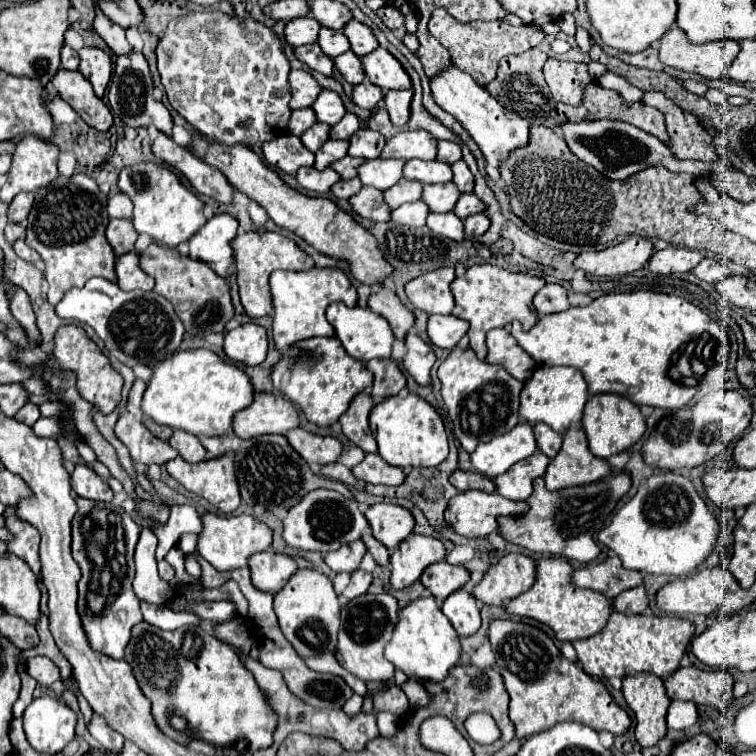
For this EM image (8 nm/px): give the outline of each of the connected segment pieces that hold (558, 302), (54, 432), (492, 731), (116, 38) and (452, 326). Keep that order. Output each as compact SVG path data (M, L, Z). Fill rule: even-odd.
M545 284L539 294L533 298L533 306L539 316L547 316L553 312L563 312L569 308L567 290L561 284Z
M39 418L31 428L41 438L59 438L59 434L61 434L57 418Z
M473 714L467 718L465 722L465 728L467 728L467 734L471 740L475 740L477 744L481 746L487 746L487 744L493 744L497 742L501 736L497 724L493 722L493 718L489 714Z
M97 8L97 16L95 16L93 28L107 42L107 46L113 50L113 54L125 56L125 54L133 52L133 46L125 38L125 30L121 26L113 24L109 18L105 18L105 14L99 8Z
M429 316L429 326L427 326L427 334L433 346L443 348L443 350L453 350L457 346L457 342L467 334L469 324L457 316Z

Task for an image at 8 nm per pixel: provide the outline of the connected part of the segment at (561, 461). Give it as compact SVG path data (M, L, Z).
M569 430L563 438L563 446L559 454L551 460L545 484L547 490L561 490L573 486L585 486L589 482L597 482L601 478L609 478L611 468L607 460L601 460L591 454L587 448L587 436L583 430Z

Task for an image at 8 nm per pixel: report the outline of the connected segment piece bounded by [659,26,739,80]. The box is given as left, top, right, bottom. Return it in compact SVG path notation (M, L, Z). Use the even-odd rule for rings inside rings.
M673 26L659 42L659 60L675 70L695 72L703 78L717 80L727 74L727 68L737 56L737 50L739 42L733 40L691 44L685 38L685 32Z

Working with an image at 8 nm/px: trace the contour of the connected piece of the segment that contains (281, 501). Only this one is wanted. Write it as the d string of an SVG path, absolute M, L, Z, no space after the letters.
M233 432L223 434L223 436L199 436L201 444L209 452L209 456L221 456L229 450L235 452L235 470L237 470L237 482L241 488L241 496L253 506L253 504L263 504L267 510L271 510L277 516L285 516L285 512L295 506L307 492L317 490L317 488L327 488L327 490L337 490L345 494L347 498L353 498L349 488L341 482L317 476L309 470L305 460L287 444L283 436L257 436L251 440L241 440Z

